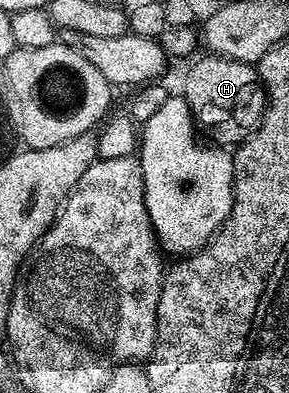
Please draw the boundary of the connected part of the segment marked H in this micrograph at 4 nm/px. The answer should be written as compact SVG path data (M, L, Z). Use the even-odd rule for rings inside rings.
M214 54L204 55L200 55L194 61L196 64L188 70L187 77L183 80L181 95L187 101L198 127L207 131L206 139L219 146L231 146L244 135L243 123L246 120L251 120L254 116L255 119L262 117L267 106L263 82L259 79L254 64Z

